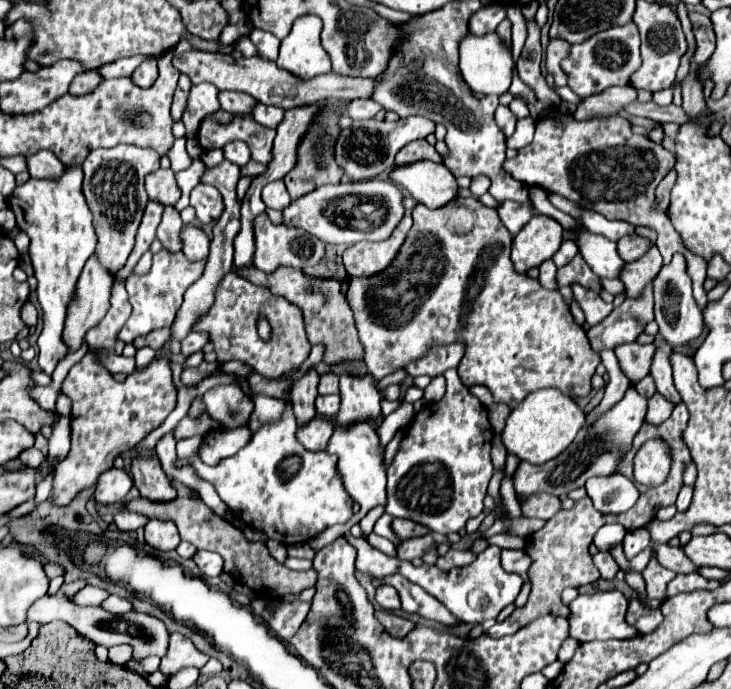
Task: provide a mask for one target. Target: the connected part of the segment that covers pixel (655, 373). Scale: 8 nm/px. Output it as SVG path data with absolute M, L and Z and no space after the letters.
M657 336L653 344L655 344L655 356L653 356L653 364L651 364L651 376L655 380L657 392L661 392L673 404L679 404L681 398L679 398L679 392L673 386L673 370L671 370L671 352L673 352L673 348L661 336Z

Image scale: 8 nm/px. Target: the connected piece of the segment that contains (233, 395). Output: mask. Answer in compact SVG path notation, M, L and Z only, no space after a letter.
M239 384L213 386L205 392L203 402L207 406L207 412L213 418L219 418L227 430L245 426L249 422L249 414L253 412L253 400L247 398Z

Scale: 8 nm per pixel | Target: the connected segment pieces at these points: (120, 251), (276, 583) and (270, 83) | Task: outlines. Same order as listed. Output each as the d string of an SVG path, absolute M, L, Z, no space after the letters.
M119 144L115 148L97 148L83 162L83 194L93 212L95 232L97 232L97 252L99 260L115 274L119 266L127 260L131 246L135 242L135 234L147 206L147 192L143 186L143 178L155 170L159 170L161 156L151 148L127 146Z
M135 498L131 502L123 504L123 510L127 512L139 512L145 514L147 518L159 518L159 520L173 520L179 528L179 534L183 540L191 542L195 548L201 550L211 550L217 552L225 560L225 572L231 574L237 582L243 582L245 586L251 588L253 594L261 594L261 598L281 598L281 594L295 594L305 588L315 586L317 582L317 572L307 570L307 572L295 572L289 570L287 566L279 564L267 550L265 544L261 542L249 542L245 540L243 532L217 516L209 506L203 502L195 502L189 498L175 498L169 502L153 502L149 498Z
M191 50L187 54L177 54L173 58L173 66L191 78L193 84L211 82L219 90L237 90L247 92L253 98L257 98L261 104L267 106L279 106L279 108L295 108L295 106L307 106L315 104L327 98L369 98L373 90L373 78L351 78L341 74L323 74L319 78L311 78L303 82L301 78L295 78L293 74L287 74L287 70L279 70L275 62L253 56L253 58L239 58L235 60L231 54L219 54L219 52L203 52L203 50Z

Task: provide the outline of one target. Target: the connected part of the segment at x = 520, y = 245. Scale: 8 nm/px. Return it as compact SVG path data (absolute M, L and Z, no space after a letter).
M533 216L513 238L511 260L519 274L533 266L541 266L561 246L563 226L551 216Z

